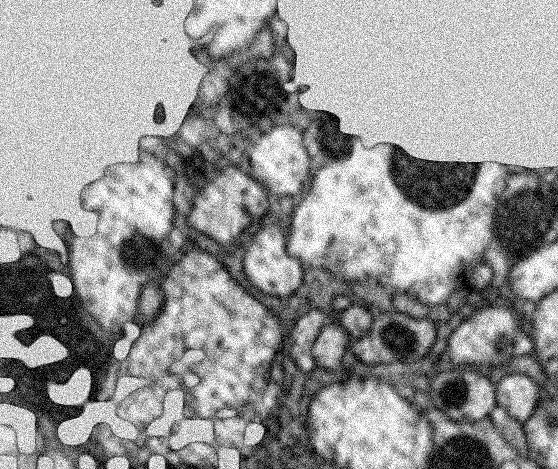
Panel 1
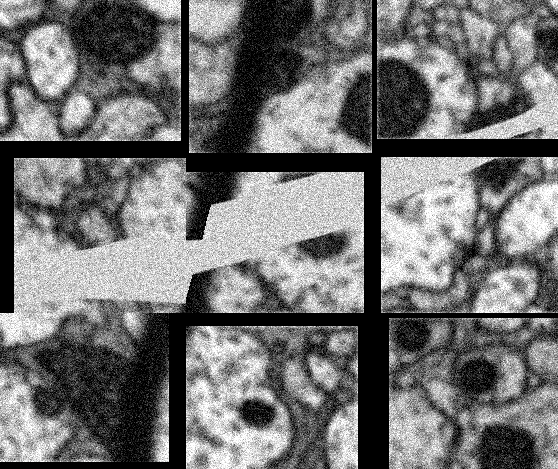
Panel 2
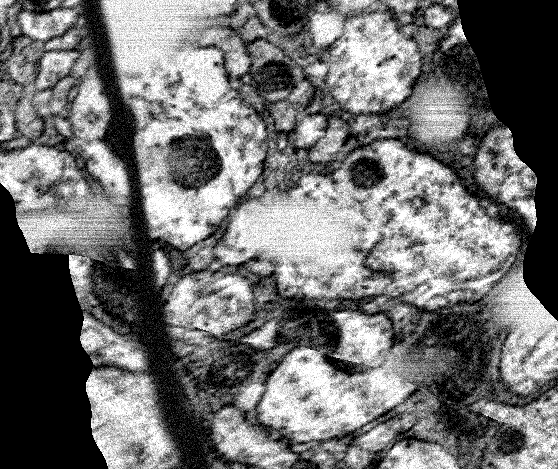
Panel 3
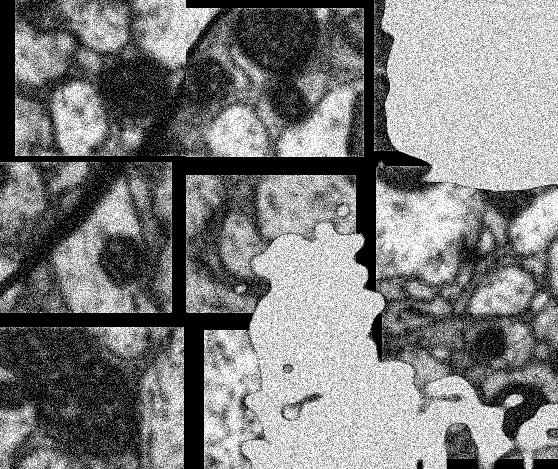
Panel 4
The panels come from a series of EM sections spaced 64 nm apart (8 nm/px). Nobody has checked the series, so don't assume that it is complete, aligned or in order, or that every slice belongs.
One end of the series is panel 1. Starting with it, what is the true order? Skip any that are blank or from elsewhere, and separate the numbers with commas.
1, 4, 2, 3

